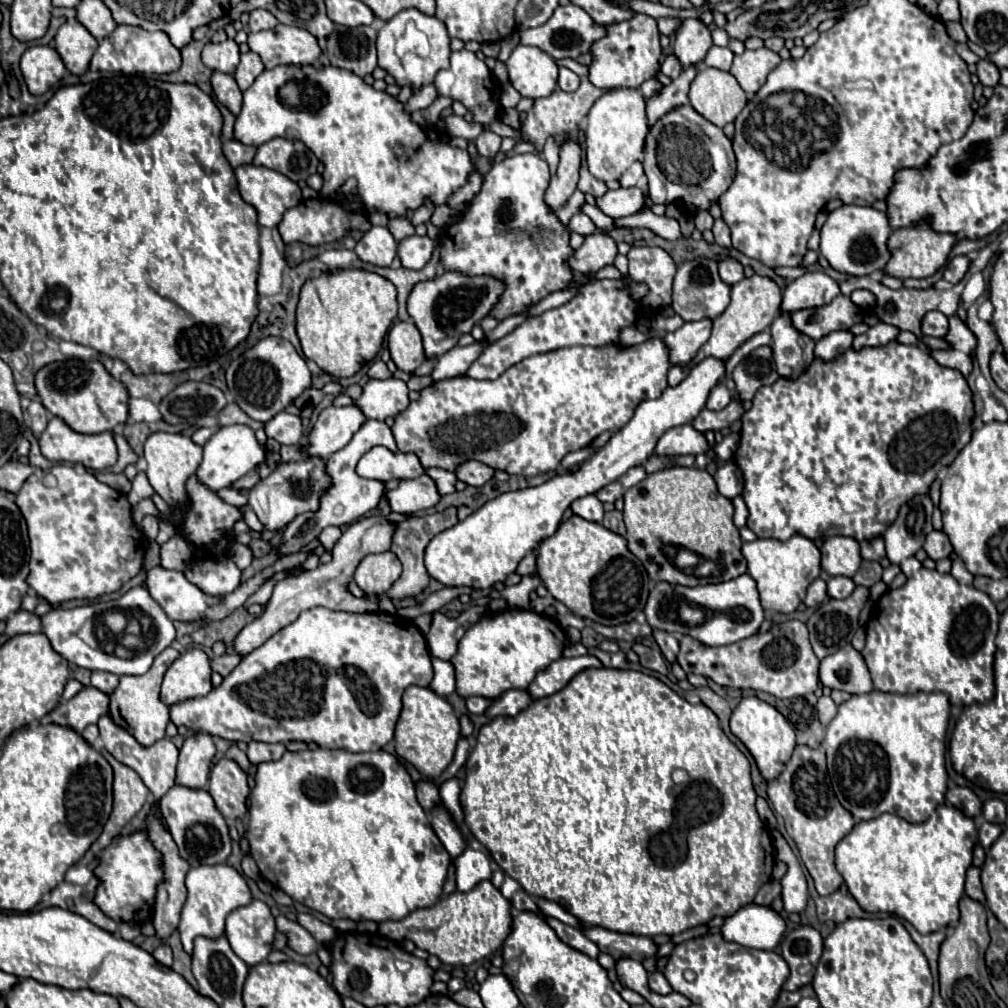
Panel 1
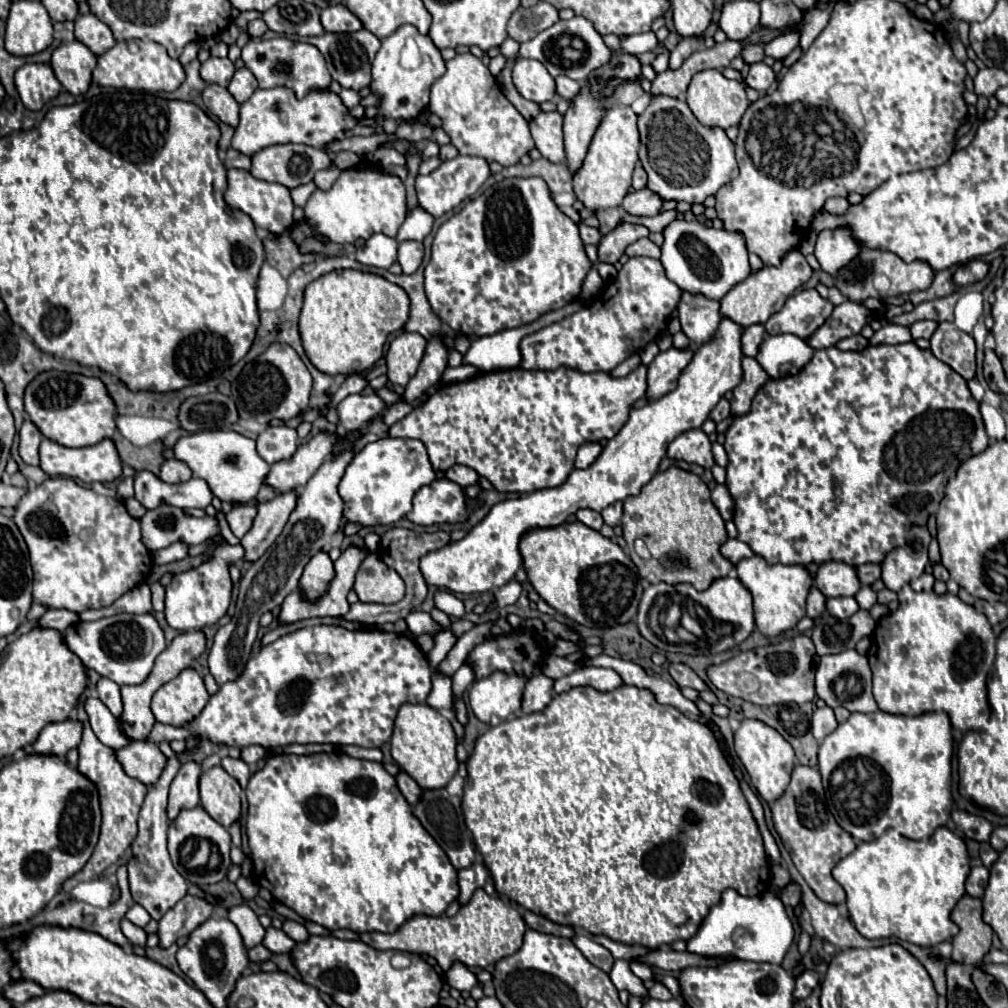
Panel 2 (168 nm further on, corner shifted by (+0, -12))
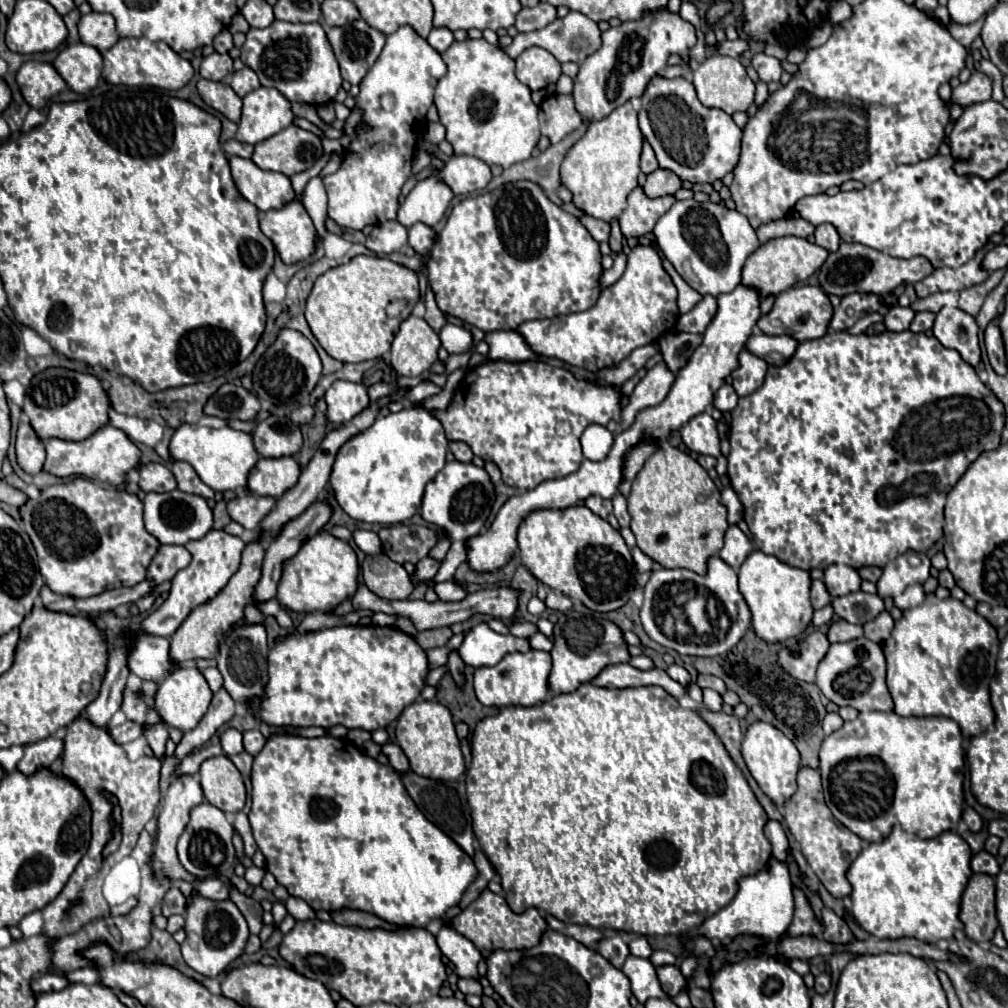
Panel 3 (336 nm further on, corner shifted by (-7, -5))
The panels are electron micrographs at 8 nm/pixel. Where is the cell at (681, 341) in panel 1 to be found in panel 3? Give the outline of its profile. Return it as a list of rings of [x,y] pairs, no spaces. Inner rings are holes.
[[[658,362],[646,376],[636,384],[634,392],[628,398],[628,404],[622,408],[618,430],[628,430],[636,420],[636,414],[648,406],[658,406],[666,396],[674,382],[674,374],[666,368],[664,362]]]

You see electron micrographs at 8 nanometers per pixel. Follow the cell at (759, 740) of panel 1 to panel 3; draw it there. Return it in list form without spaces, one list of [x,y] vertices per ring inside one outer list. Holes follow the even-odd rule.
[[[754,722],[744,734],[742,756],[744,756],[744,762],[750,770],[750,774],[762,788],[762,792],[782,810],[784,802],[788,798],[792,798],[792,794],[796,792],[796,772],[800,768],[800,754],[796,750],[796,746],[772,724]]]

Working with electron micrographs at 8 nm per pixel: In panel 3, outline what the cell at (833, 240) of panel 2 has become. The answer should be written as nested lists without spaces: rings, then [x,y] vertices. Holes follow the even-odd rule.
[[[820,224],[820,226],[816,226],[814,238],[816,238],[818,246],[822,246],[822,248],[826,248],[830,252],[834,252],[838,248],[838,244],[840,244],[838,232],[836,232],[836,228],[832,224]]]

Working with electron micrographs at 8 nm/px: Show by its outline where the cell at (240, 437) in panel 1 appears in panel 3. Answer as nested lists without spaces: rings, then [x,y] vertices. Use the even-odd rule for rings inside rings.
[[[144,464],[140,468],[140,488],[144,492],[170,492],[176,488],[176,478],[172,478],[166,464]]]

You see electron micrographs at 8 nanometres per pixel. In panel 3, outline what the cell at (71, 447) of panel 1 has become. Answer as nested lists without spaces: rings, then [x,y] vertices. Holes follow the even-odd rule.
[[[106,424],[96,434],[88,436],[82,442],[68,442],[60,438],[50,438],[46,444],[46,462],[44,470],[48,470],[54,476],[66,478],[66,476],[86,476],[90,480],[100,480],[112,486],[118,486],[124,482],[124,476],[140,462],[140,450],[136,444],[118,428]]]

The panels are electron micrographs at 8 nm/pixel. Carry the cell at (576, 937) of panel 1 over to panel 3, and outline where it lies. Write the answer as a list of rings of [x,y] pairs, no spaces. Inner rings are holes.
[[[608,936],[598,944],[598,952],[608,958],[608,962],[616,968],[624,966],[624,960],[628,958],[628,946],[620,936]]]

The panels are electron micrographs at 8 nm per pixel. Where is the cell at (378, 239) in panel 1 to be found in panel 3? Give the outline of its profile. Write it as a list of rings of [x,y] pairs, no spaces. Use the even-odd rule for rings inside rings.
[[[388,220],[374,226],[370,236],[366,238],[366,248],[370,248],[376,254],[390,254],[400,250],[406,244],[406,240],[406,228],[400,226],[398,220]]]

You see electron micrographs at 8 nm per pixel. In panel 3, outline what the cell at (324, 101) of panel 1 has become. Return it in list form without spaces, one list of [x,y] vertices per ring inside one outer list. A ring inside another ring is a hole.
[[[260,86],[244,96],[236,140],[258,144],[290,126],[292,120],[294,114],[290,110],[290,102],[276,88]]]

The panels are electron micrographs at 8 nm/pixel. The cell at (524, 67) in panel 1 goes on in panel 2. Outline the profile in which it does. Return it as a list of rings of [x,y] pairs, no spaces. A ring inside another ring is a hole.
[[[517,57],[513,63],[513,85],[515,89],[533,103],[551,101],[555,93],[555,79],[549,75],[545,65],[535,59]]]

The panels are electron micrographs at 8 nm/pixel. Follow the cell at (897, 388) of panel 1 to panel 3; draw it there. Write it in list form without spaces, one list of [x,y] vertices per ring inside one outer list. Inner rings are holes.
[[[910,330],[882,332],[876,336],[826,332],[824,338],[816,338],[816,342],[798,344],[794,356],[786,364],[768,368],[766,380],[760,390],[740,398],[738,406],[732,410],[732,450],[728,456],[728,478],[736,494],[740,494],[740,502],[744,504],[744,520],[754,534],[754,544],[764,554],[772,554],[780,562],[802,570],[826,570],[830,564],[846,564],[856,570],[862,566],[884,568],[898,554],[904,554],[908,550],[928,552],[934,542],[942,538],[946,494],[960,480],[966,468],[982,454],[982,432],[996,432],[996,446],[1000,444],[1004,420],[1006,418],[1002,402],[978,378],[976,370],[968,362],[964,362],[956,350],[944,348],[934,336],[926,336],[924,332],[914,334]]]

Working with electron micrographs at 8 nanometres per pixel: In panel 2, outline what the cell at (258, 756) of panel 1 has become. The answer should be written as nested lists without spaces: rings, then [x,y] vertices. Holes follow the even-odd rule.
[[[251,745],[251,747],[245,747],[243,751],[241,751],[241,759],[247,763],[247,765],[253,765],[253,763],[257,763],[257,761],[261,761],[261,759],[265,759],[267,757],[267,749],[263,749],[263,747],[257,747],[257,745]]]

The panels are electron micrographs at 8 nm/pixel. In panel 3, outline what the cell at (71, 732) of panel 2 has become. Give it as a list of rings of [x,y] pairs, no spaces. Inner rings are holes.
[[[44,738],[40,742],[34,742],[34,744],[28,744],[24,748],[24,756],[22,760],[18,762],[18,770],[26,776],[34,774],[36,770],[42,770],[42,768],[48,768],[64,750],[64,740],[60,738]]]

